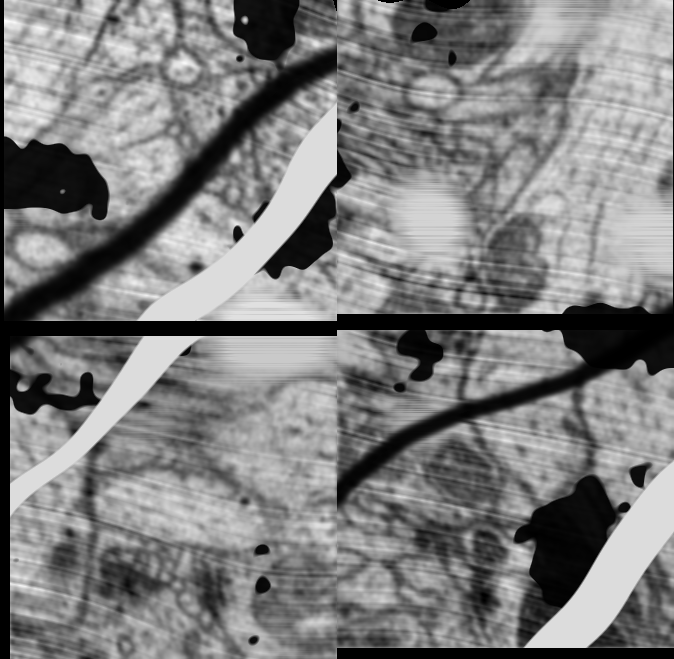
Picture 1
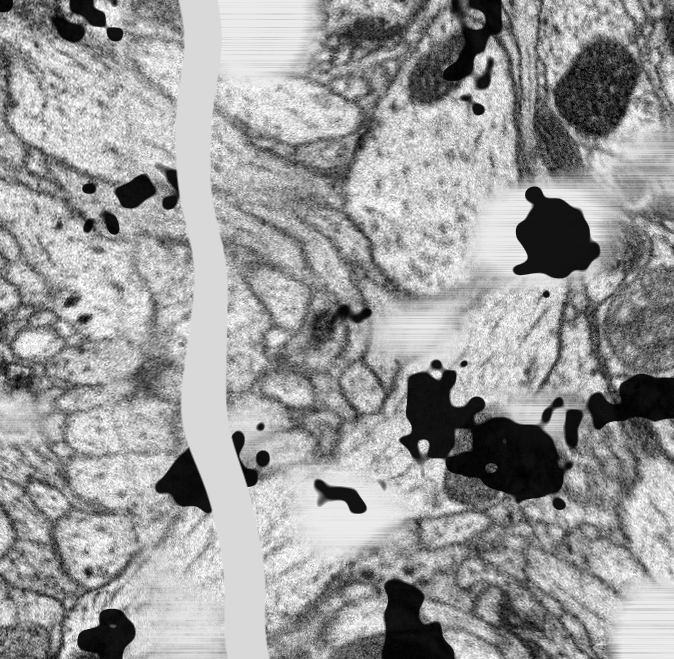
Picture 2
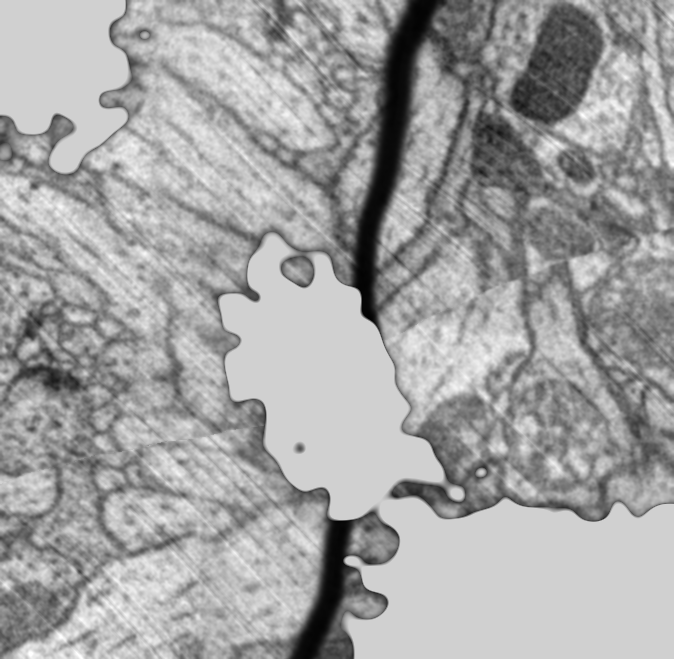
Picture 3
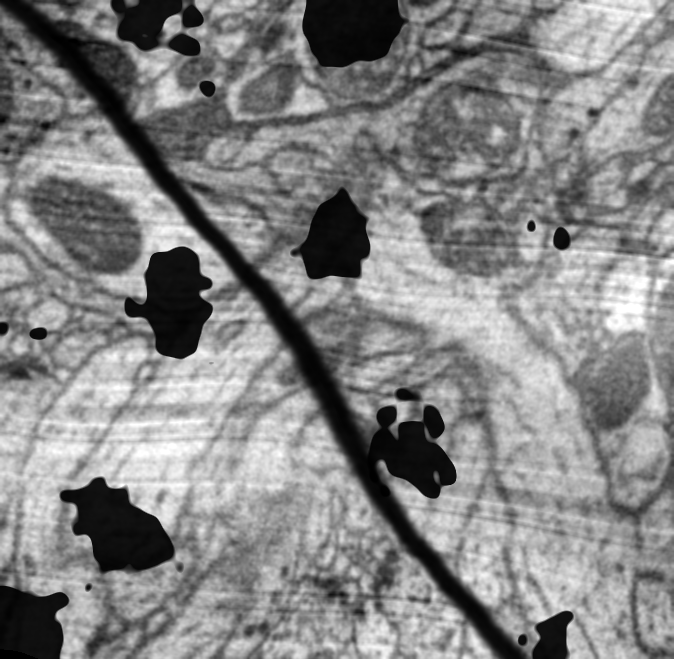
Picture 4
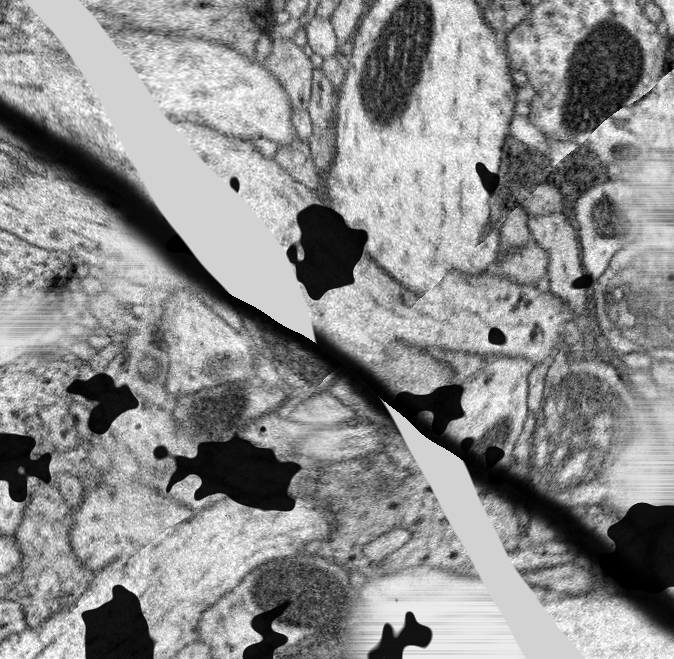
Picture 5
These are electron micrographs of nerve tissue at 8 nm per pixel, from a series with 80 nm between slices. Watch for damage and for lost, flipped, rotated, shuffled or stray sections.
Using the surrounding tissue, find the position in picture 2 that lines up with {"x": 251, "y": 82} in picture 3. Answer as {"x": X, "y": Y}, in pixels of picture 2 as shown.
{"x": 256, "y": 91}

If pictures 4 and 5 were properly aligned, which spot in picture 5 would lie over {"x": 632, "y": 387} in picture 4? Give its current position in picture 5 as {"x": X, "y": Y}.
{"x": 299, "y": 608}

